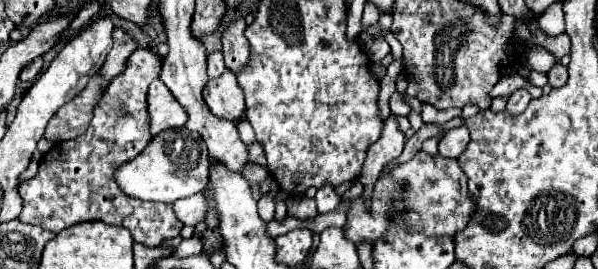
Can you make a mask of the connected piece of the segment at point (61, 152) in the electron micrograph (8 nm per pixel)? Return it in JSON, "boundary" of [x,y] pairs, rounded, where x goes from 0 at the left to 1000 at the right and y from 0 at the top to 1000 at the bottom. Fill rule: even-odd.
{"boundary":[[[229,182],[219,204],[209,264],[186,301],[169,375],[159,390],[149,480],[125,517],[95,532],[82,569],[74,572],[62,647],[32,688],[32,717],[38,725],[38,784],[32,814],[38,829],[99,866],[109,844],[169,814],[182,836],[216,851],[222,888],[246,918],[266,918],[273,888],[289,888],[299,874],[306,829],[296,814],[286,762],[219,740],[196,695],[189,665],[189,636],[229,584],[253,524],[242,368],[246,323],[266,279],[266,264],[269,219],[249,182]]]}

